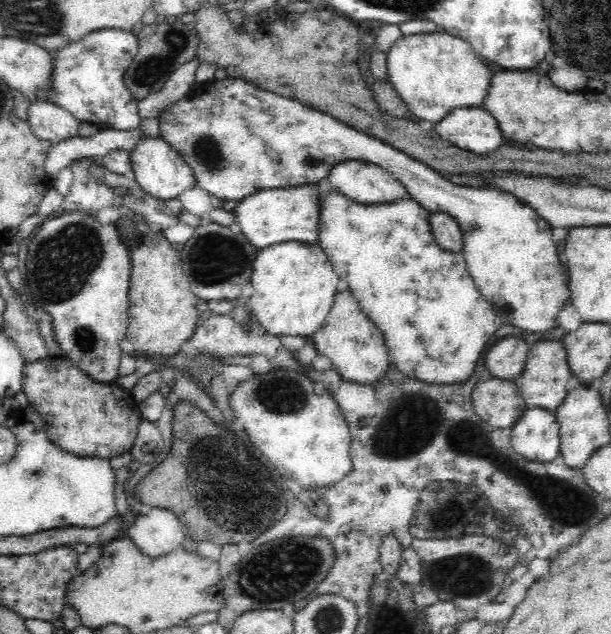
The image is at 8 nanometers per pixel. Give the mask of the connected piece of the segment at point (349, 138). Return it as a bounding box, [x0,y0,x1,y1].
[158,76,572,334]

